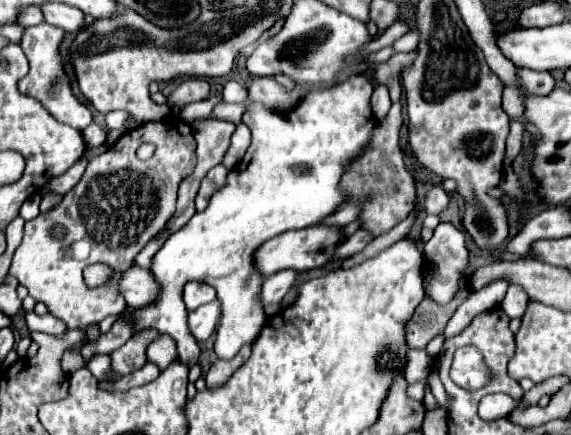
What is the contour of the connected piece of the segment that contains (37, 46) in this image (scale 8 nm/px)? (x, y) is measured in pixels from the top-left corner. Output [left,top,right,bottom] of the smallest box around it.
[18,23,92,131]

